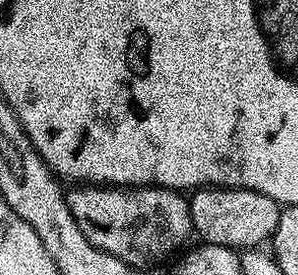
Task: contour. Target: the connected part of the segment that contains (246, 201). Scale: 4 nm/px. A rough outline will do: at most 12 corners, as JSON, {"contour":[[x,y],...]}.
{"contour":[[251,189],[188,197],[207,245],[249,251],[273,238],[277,201]]}

